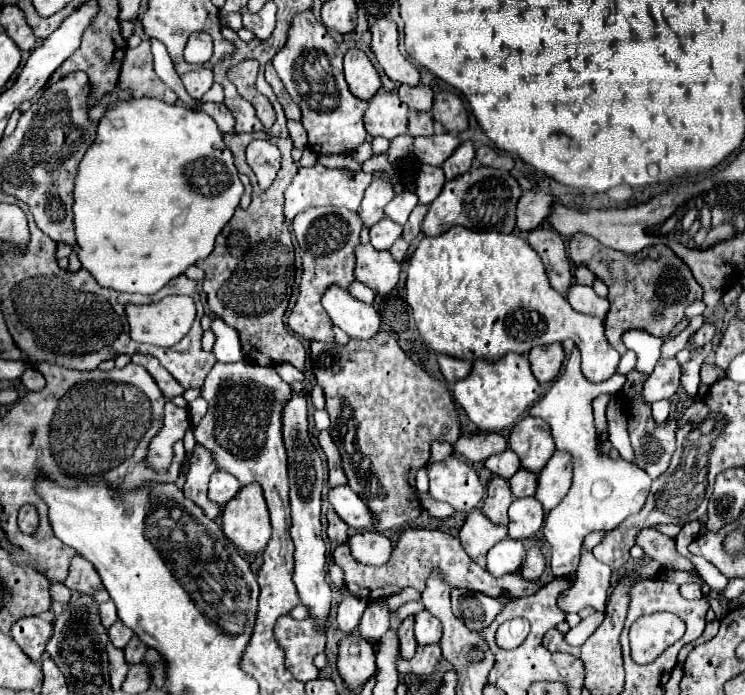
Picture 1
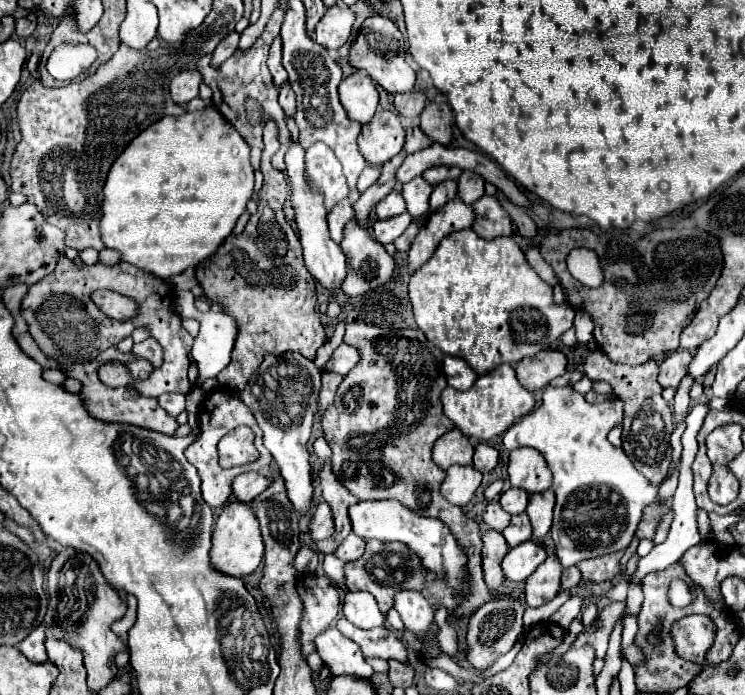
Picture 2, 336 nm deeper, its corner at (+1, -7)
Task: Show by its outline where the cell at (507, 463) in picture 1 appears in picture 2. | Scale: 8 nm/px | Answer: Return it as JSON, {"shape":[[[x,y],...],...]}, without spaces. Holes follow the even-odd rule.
{"shape":[[[476,443],[474,445],[474,461],[472,465],[480,471],[480,473],[488,473],[496,467],[498,463],[498,451],[490,445],[484,445],[484,443]]]}

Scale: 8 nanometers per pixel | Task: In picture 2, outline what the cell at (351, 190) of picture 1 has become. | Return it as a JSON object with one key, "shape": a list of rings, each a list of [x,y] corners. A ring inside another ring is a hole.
{"shape":[[[314,143],[306,151],[306,175],[310,177],[310,183],[314,183],[314,187],[324,193],[328,209],[332,209],[340,199],[348,195],[342,165],[334,151],[330,151],[330,147],[324,143]]]}

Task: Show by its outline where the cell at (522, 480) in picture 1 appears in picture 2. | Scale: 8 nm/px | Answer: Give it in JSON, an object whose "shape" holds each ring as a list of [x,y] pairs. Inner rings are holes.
{"shape":[[[510,487],[506,489],[500,499],[498,499],[500,507],[510,513],[510,515],[518,515],[518,513],[524,513],[526,511],[526,505],[528,505],[528,493],[522,491],[522,489],[516,489],[516,487]]]}

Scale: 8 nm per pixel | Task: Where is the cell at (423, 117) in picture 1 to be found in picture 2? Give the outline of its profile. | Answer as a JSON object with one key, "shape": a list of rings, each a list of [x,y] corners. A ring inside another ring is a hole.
{"shape":[[[416,123],[406,127],[406,143],[404,143],[406,153],[416,153],[416,151],[426,149],[430,145],[432,145],[432,141],[422,133],[422,129]]]}

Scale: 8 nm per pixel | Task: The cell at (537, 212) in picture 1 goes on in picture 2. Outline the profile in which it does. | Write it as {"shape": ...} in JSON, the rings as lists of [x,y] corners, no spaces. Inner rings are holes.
{"shape":[[[484,195],[476,203],[472,203],[474,209],[474,223],[472,231],[482,239],[494,239],[502,235],[512,235],[512,221],[506,211],[502,211],[502,205],[492,195]]]}

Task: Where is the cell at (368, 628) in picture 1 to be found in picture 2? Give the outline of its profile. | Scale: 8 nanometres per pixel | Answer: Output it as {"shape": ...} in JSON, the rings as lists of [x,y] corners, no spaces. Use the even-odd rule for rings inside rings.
{"shape":[[[338,619],[336,629],[342,631],[348,639],[352,639],[362,651],[366,651],[366,657],[380,657],[380,659],[396,659],[400,663],[410,665],[408,651],[404,643],[386,627],[376,629],[360,629],[352,625],[348,619]]]}

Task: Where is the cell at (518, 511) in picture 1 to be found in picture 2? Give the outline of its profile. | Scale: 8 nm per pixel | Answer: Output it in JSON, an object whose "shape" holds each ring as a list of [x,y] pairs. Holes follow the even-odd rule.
{"shape":[[[520,513],[520,515],[514,515],[510,519],[510,525],[502,531],[506,543],[510,547],[516,547],[524,541],[528,541],[532,537],[532,525],[530,525],[530,519],[526,513]]]}

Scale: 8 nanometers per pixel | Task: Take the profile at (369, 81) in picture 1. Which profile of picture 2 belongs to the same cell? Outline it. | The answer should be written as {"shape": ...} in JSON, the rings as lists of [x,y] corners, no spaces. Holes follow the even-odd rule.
{"shape":[[[356,71],[348,75],[342,79],[338,91],[348,119],[366,125],[374,117],[378,109],[378,89],[366,73]]]}

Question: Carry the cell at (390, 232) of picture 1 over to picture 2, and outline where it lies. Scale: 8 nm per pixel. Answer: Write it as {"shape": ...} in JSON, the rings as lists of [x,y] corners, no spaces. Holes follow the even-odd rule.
{"shape":[[[402,213],[384,221],[376,221],[374,223],[374,239],[380,241],[382,245],[392,243],[396,237],[400,237],[404,233],[404,229],[412,223],[410,213]]]}

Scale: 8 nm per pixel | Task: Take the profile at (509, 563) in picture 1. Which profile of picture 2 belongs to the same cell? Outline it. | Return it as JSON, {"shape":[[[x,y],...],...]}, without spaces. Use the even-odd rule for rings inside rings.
{"shape":[[[528,539],[528,541],[512,547],[506,553],[506,557],[502,561],[502,571],[504,571],[506,579],[510,579],[510,581],[524,581],[544,561],[546,561],[544,547],[534,543],[532,539]]]}

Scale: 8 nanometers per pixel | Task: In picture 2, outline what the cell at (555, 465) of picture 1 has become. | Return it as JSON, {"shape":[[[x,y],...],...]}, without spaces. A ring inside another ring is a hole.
{"shape":[[[542,491],[530,495],[530,503],[526,507],[526,515],[532,523],[532,535],[536,539],[542,539],[548,535],[552,525],[552,509],[554,509],[554,491]]]}

